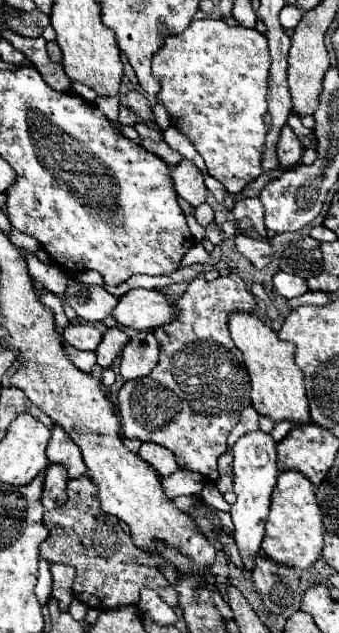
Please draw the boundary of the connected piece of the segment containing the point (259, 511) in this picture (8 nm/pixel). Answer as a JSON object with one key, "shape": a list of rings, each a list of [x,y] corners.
{"shape":[[[253,431],[237,439],[233,445],[233,473],[235,473],[235,483],[233,491],[237,495],[237,501],[231,505],[231,517],[233,517],[233,539],[237,543],[237,549],[243,559],[243,571],[251,573],[255,569],[255,557],[261,549],[261,539],[265,531],[265,521],[269,515],[269,505],[271,505],[271,491],[277,483],[277,451],[275,451],[275,441],[271,435],[263,431]]]}

